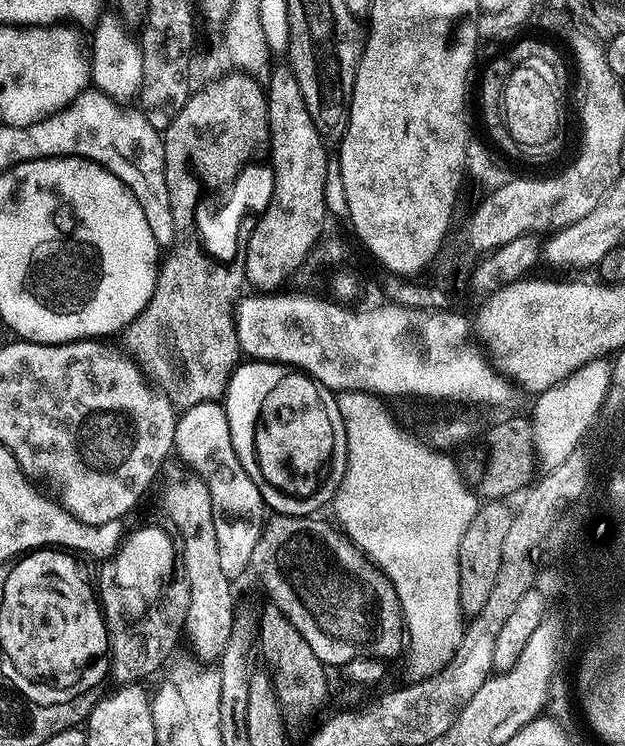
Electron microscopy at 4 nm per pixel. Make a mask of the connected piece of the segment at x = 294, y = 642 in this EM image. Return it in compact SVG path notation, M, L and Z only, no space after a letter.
M265 603L264 609L258 612L258 652L264 655L268 663L267 671L276 697L280 703L280 713L284 716L284 723L289 729L304 724L328 700L328 676L326 665L320 661L318 654L310 650L306 638L298 634L294 622L278 610L274 603Z

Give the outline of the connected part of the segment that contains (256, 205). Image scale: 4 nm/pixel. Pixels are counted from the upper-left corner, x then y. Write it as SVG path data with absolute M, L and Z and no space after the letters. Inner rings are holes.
M253 163L242 170L230 187L233 191L231 197L224 205L215 206L212 203L199 204L195 207L193 221L200 237L202 247L213 259L229 264L240 251L238 234L240 222L246 212L259 214L268 208L273 198L273 172L267 163Z

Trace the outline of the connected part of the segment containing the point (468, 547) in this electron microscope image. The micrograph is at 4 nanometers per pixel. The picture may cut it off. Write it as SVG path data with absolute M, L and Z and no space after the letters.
M487 501L476 512L474 522L463 535L459 547L459 606L465 617L479 616L482 608L486 606L487 599L493 589L498 562L500 562L500 544L502 536L506 534L509 526L515 523L514 512L503 501Z

